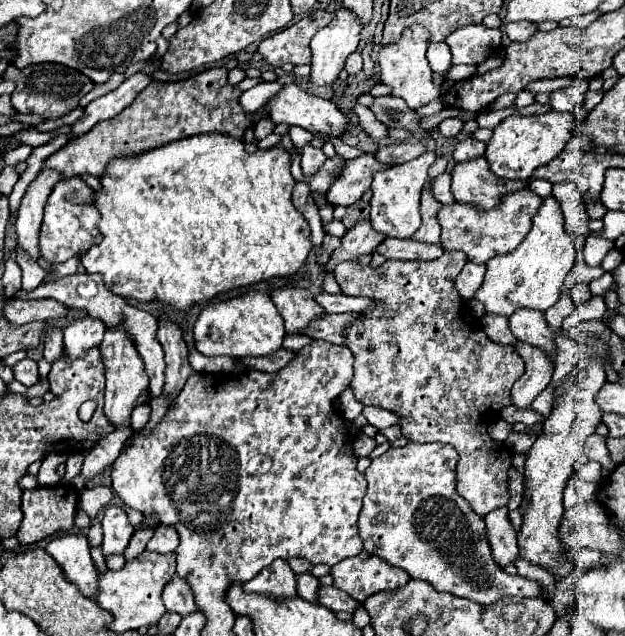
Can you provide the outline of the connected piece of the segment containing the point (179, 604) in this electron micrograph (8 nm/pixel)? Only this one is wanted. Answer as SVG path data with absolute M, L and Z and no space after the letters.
M174 575L166 583L166 587L162 591L162 601L164 601L164 605L166 605L168 611L174 611L174 613L178 613L182 617L186 617L186 613L196 611L194 593L192 593L188 581L182 579L180 575Z

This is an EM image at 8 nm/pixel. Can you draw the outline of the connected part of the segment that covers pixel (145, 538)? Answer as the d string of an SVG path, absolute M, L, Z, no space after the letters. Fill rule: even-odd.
M138 529L132 535L132 539L130 539L130 543L128 543L126 551L124 551L124 559L126 561L132 561L134 557L138 557L138 553L142 553L142 549L146 549L146 543L150 541L152 535L154 535L152 529Z

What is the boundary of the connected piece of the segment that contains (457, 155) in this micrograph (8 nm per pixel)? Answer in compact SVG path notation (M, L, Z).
M466 137L466 141L458 141L458 145L454 147L454 161L464 163L470 159L478 159L484 155L484 149L486 149L486 143Z

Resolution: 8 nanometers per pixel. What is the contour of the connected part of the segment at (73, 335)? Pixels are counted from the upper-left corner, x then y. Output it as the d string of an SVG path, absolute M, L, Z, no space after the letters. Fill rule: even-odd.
M90 315L78 317L64 329L64 351L70 353L70 357L80 357L86 349L100 345L104 333L106 325L102 321Z

